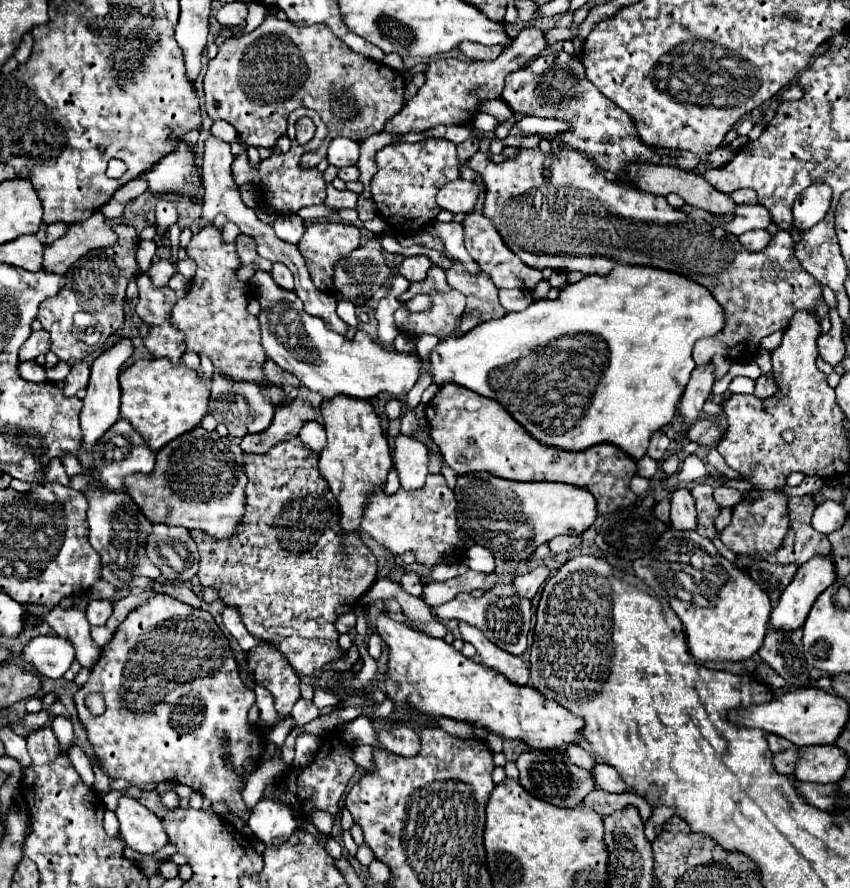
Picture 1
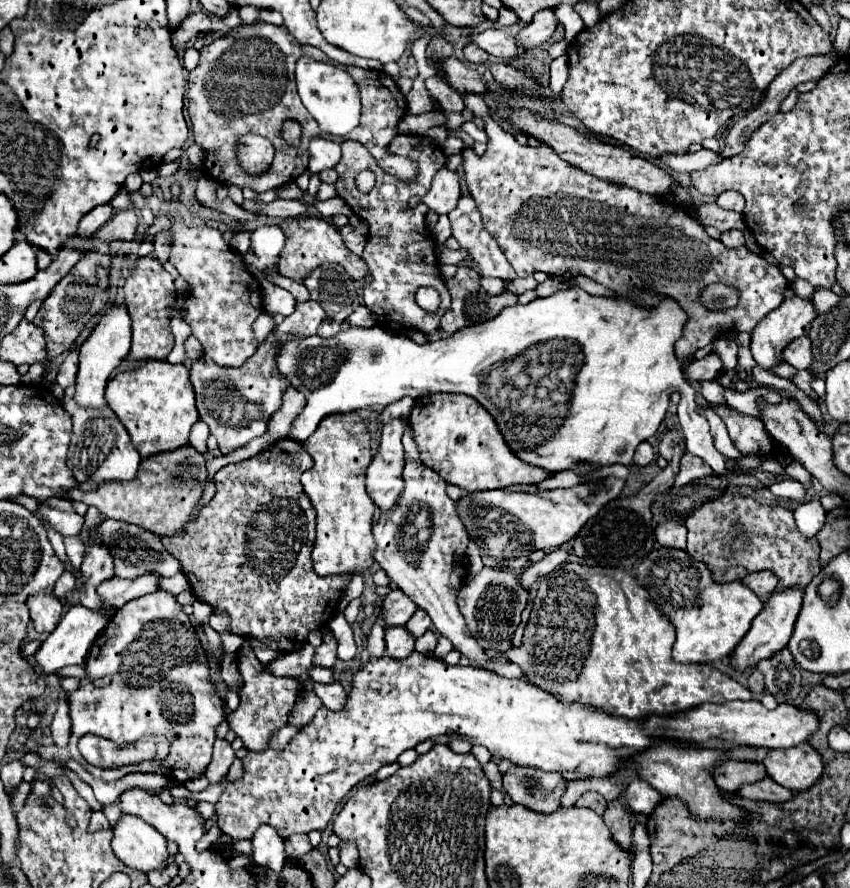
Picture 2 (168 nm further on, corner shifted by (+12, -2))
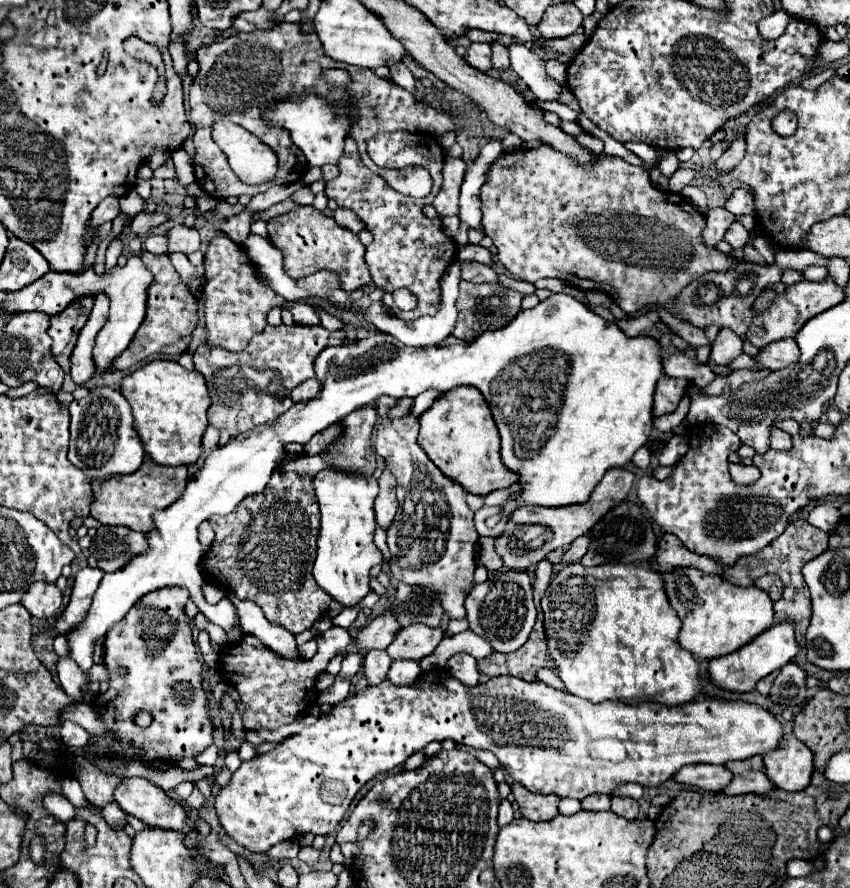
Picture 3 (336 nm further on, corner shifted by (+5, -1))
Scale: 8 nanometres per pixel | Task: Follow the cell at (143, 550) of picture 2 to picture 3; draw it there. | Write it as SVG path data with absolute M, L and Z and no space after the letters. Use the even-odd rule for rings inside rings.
M100 525L90 545L92 555L98 559L98 567L106 573L114 573L128 565L128 559L148 551L148 539L140 531L130 531L128 527L108 527Z

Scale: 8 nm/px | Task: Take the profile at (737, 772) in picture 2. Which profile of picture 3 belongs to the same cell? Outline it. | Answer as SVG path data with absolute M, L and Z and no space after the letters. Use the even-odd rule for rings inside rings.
M686 765L674 779L706 791L722 791L734 779L734 775L724 765Z

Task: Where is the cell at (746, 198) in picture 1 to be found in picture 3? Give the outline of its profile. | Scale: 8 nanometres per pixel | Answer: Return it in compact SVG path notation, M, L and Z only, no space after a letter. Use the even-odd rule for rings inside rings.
M734 189L734 193L730 195L730 199L726 201L726 209L734 215L744 215L744 213L752 213L754 211L754 197L748 189Z

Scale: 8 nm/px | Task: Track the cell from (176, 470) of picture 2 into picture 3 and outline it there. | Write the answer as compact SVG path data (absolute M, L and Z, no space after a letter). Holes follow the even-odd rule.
M144 459L142 467L130 475L116 475L100 483L100 491L94 493L94 501L90 505L90 515L98 519L102 525L126 525L134 531L148 533L152 531L152 515L154 511L162 511L180 499L184 487L190 479L190 469L186 465L168 467L156 465L152 459Z

